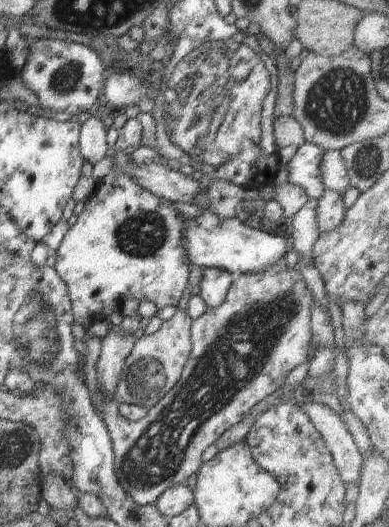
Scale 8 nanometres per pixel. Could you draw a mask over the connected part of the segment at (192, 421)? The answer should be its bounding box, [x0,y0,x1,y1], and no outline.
[79,259,314,506]

